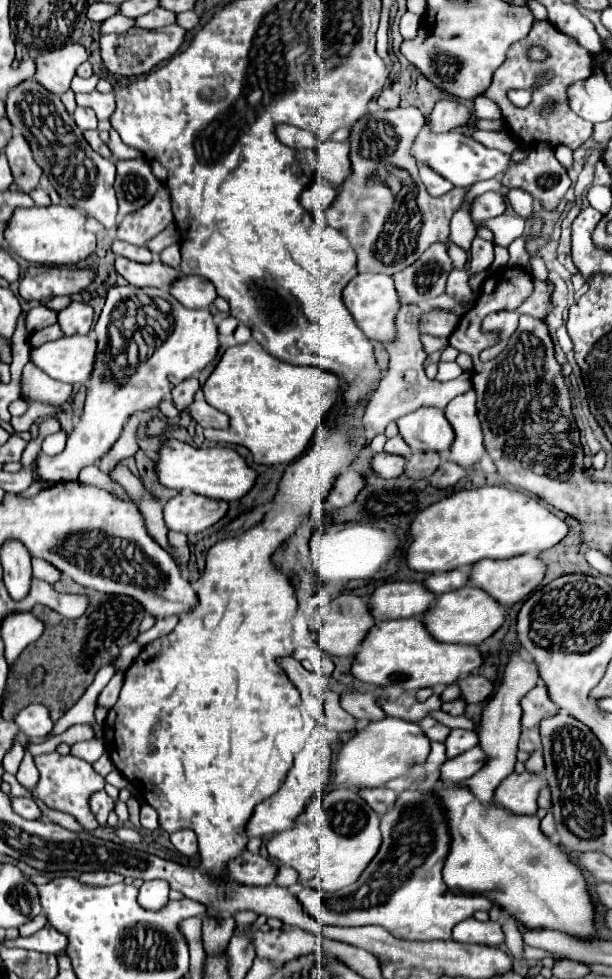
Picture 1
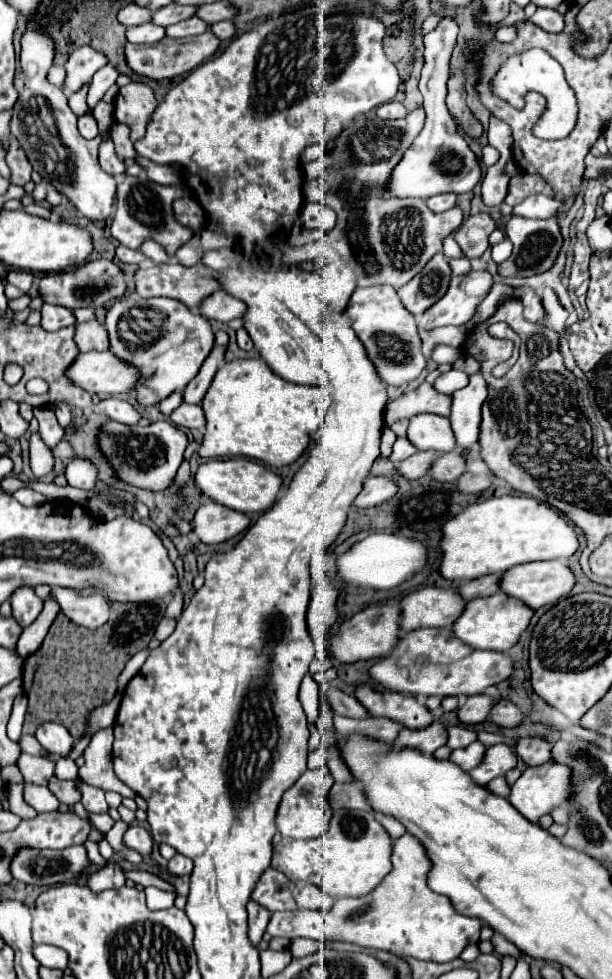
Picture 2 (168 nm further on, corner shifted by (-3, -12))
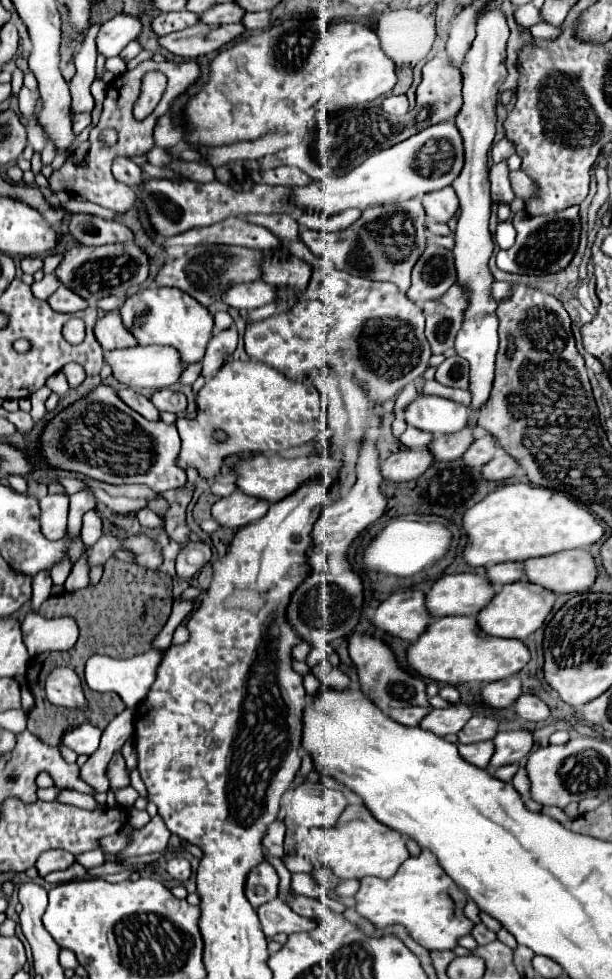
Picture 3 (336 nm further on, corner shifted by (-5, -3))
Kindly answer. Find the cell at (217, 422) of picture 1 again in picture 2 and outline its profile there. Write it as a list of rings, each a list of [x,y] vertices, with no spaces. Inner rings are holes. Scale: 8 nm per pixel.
[[[185,402],[171,414],[171,420],[177,426],[189,428],[189,430],[205,428],[205,414],[203,414],[201,406],[191,406],[191,404],[185,404]]]

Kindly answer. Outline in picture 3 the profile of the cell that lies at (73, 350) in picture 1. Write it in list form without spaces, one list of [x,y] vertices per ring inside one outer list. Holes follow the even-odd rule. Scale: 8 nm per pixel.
[[[147,345],[147,347],[129,347],[117,351],[105,351],[105,363],[113,367],[113,375],[117,381],[133,387],[133,389],[165,389],[179,383],[179,377],[185,369],[181,355],[173,347],[163,345]]]

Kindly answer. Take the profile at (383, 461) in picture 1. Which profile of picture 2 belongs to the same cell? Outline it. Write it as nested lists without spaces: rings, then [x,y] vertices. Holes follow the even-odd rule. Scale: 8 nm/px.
[[[415,452],[411,458],[399,462],[395,468],[397,468],[399,476],[403,476],[407,480],[415,480],[415,478],[421,478],[423,474],[427,474],[427,470],[435,458],[437,458],[435,452]]]

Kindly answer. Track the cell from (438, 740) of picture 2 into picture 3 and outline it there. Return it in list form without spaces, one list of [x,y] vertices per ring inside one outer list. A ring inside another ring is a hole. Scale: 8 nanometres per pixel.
[[[459,701],[455,705],[449,705],[445,709],[433,709],[423,721],[421,727],[427,731],[433,731],[439,737],[445,737],[449,733],[457,733],[463,729],[463,725],[473,717],[473,707],[465,701]]]

